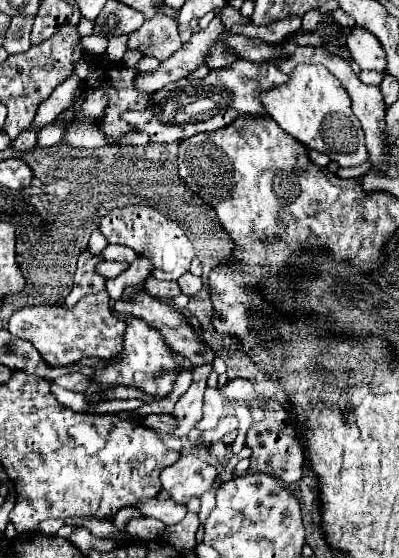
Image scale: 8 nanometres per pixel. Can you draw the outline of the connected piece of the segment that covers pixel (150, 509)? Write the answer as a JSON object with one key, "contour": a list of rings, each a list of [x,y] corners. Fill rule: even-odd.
{"contour":[[[155,497],[153,499],[147,499],[147,501],[139,501],[135,505],[135,509],[139,509],[143,517],[159,519],[165,525],[175,525],[175,523],[179,523],[187,515],[187,507],[185,505],[179,505],[179,503],[171,501],[171,499],[159,501]]]}

